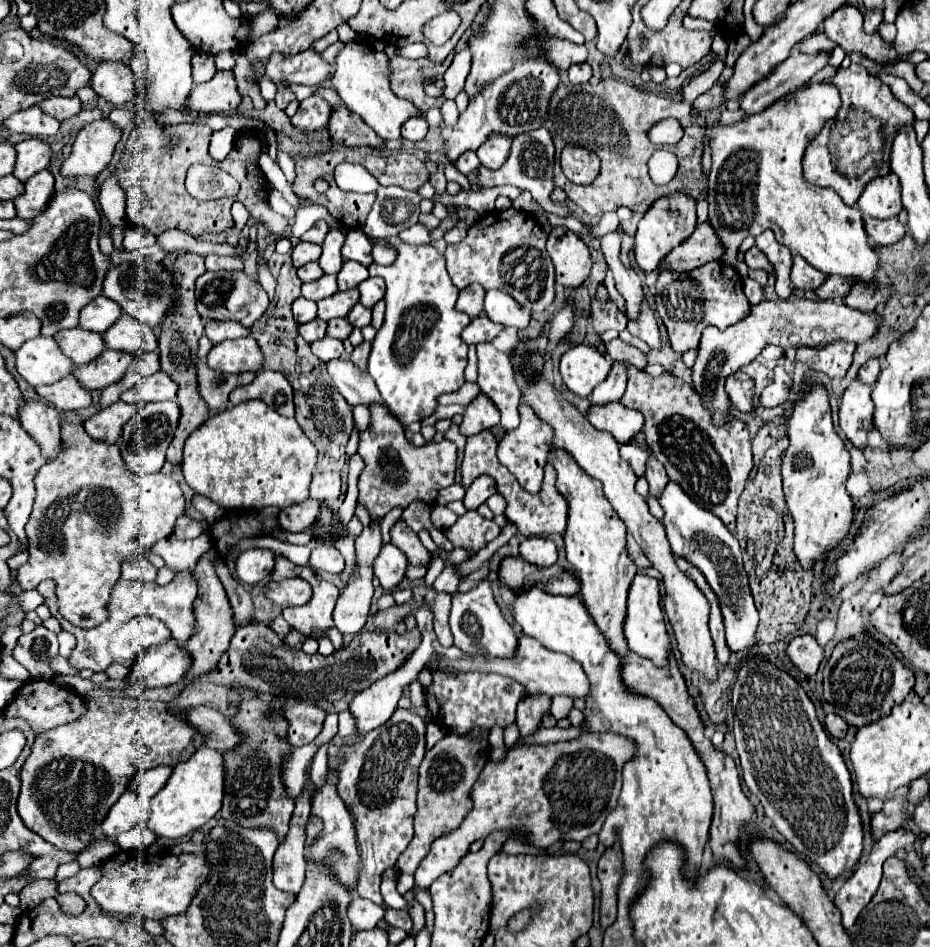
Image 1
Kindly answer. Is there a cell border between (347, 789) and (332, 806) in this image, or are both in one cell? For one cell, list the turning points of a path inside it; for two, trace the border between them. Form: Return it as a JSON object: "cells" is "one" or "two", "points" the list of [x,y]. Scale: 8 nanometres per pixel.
{"cells":"two","points":[[329,770],[337,772],[336,791],[346,804],[353,819],[357,848],[361,857],[357,882]]}

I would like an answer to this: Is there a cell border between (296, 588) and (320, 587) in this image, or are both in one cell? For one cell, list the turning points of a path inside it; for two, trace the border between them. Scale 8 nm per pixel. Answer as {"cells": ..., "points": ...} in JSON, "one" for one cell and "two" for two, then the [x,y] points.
{"cells":"two","points":[[272,580],[280,582],[299,577],[311,585],[311,601],[303,606],[293,606],[284,609]]}

